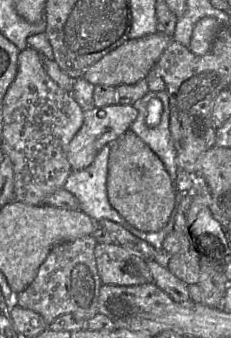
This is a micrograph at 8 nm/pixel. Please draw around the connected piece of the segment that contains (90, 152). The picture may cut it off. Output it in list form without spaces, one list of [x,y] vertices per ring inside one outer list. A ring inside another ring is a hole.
[[[129,105],[84,110],[83,124],[68,147],[72,171],[90,166],[105,145],[111,145],[130,129],[137,116],[137,109]]]

